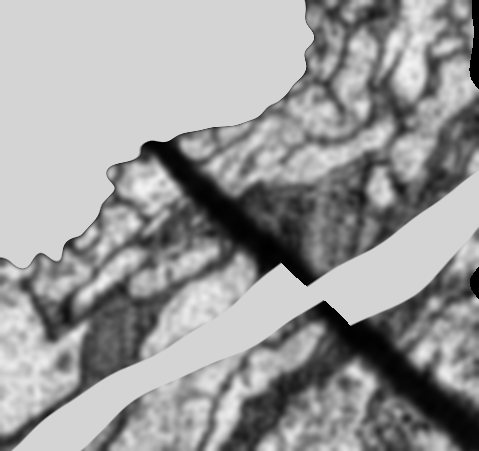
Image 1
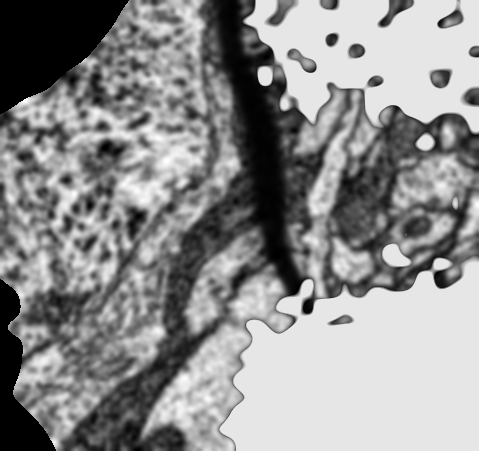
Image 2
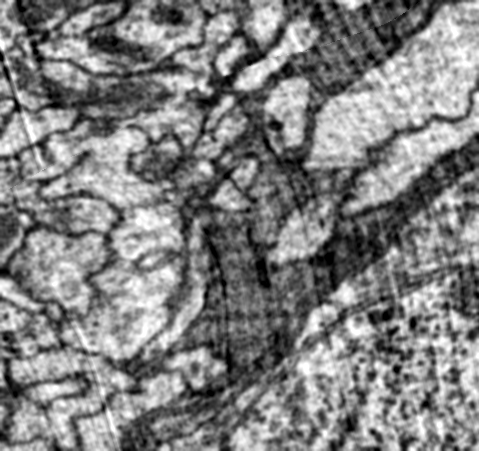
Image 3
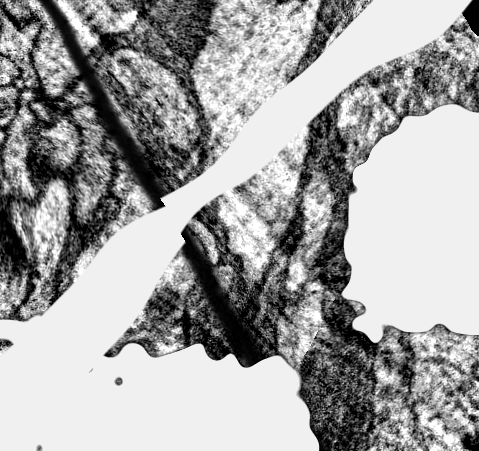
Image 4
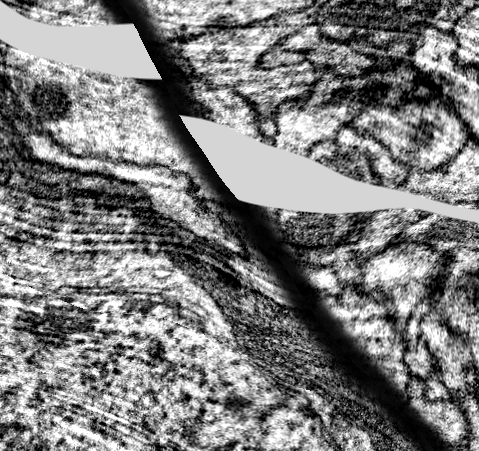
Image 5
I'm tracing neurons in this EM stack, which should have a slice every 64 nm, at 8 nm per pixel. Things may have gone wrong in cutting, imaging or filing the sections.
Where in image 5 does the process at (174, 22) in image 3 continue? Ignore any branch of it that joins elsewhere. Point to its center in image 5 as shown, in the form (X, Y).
(386, 13)

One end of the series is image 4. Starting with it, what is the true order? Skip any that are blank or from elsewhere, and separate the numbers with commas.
4, 2, 5, 1, 3

